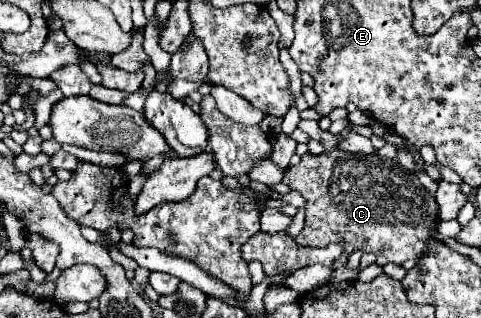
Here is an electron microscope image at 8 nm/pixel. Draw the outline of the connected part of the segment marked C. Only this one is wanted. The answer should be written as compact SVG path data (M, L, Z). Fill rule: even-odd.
M338 149L324 151L320 155L306 153L296 167L286 169L282 179L290 189L296 189L306 199L306 227L296 239L300 247L328 247L330 243L344 243L342 255L334 261L332 267L346 265L350 253L360 249L364 253L382 253L390 263L402 265L406 259L418 259L428 255L428 241L438 239L434 225L438 221L438 203L426 191L426 187L396 161L384 159L378 153L372 155L354 155Z

